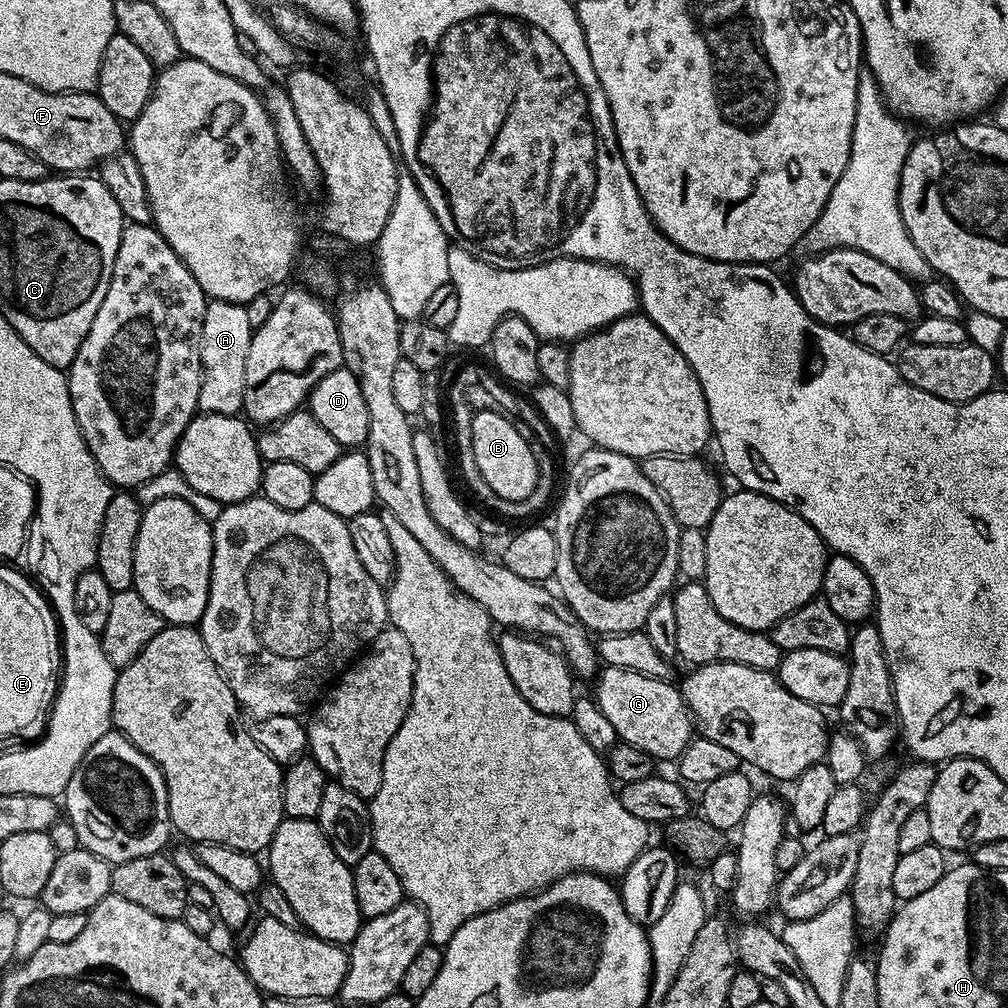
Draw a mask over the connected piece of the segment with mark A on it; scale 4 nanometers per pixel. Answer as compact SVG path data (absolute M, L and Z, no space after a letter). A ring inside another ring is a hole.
M209 299L202 326L202 342L200 343L200 366L204 377L200 383L198 402L201 413L237 415L244 407L244 387L246 386L246 354L250 354L250 342L254 329L250 326L250 317L244 305Z

